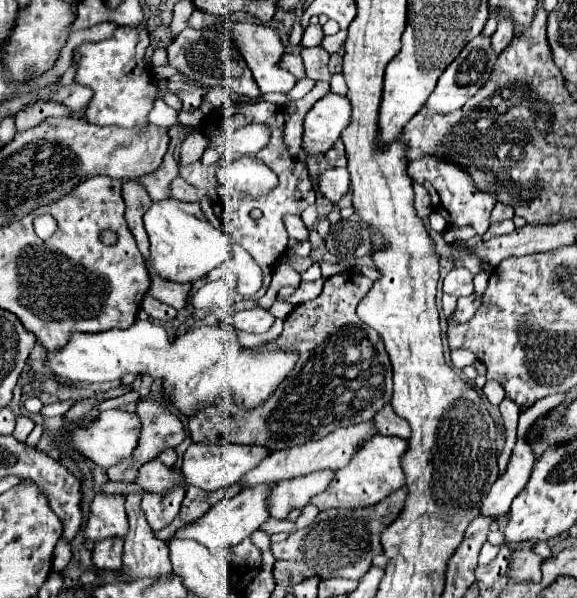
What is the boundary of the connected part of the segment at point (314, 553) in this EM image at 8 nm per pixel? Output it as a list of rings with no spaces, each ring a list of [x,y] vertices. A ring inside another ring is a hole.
[[[402,486],[398,492],[382,500],[372,508],[358,508],[358,510],[324,510],[316,516],[316,520],[302,530],[292,532],[284,542],[272,544],[272,552],[278,560],[294,560],[304,562],[316,570],[320,578],[352,578],[360,580],[368,570],[370,562],[376,554],[382,552],[380,534],[388,524],[400,516],[404,508],[404,500],[408,496],[408,488]]]

